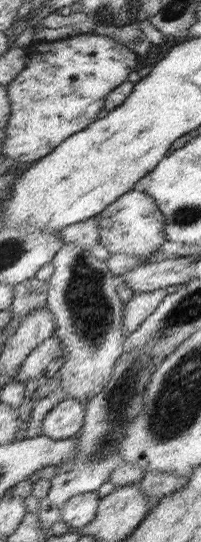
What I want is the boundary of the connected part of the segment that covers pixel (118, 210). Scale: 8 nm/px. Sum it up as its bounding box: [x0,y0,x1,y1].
[102,190,169,259]

